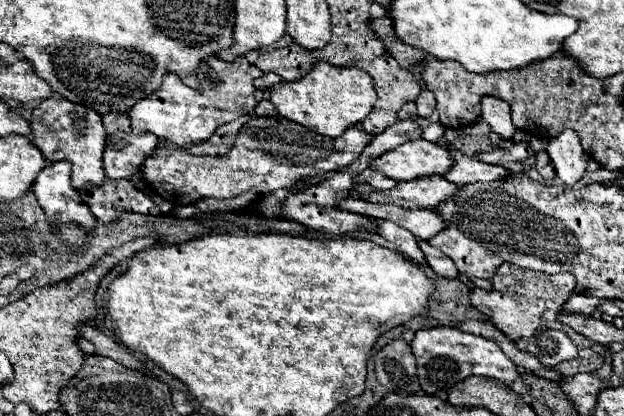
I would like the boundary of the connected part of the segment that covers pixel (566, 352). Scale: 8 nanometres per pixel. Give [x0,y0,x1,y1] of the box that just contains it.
[517,328,577,368]

